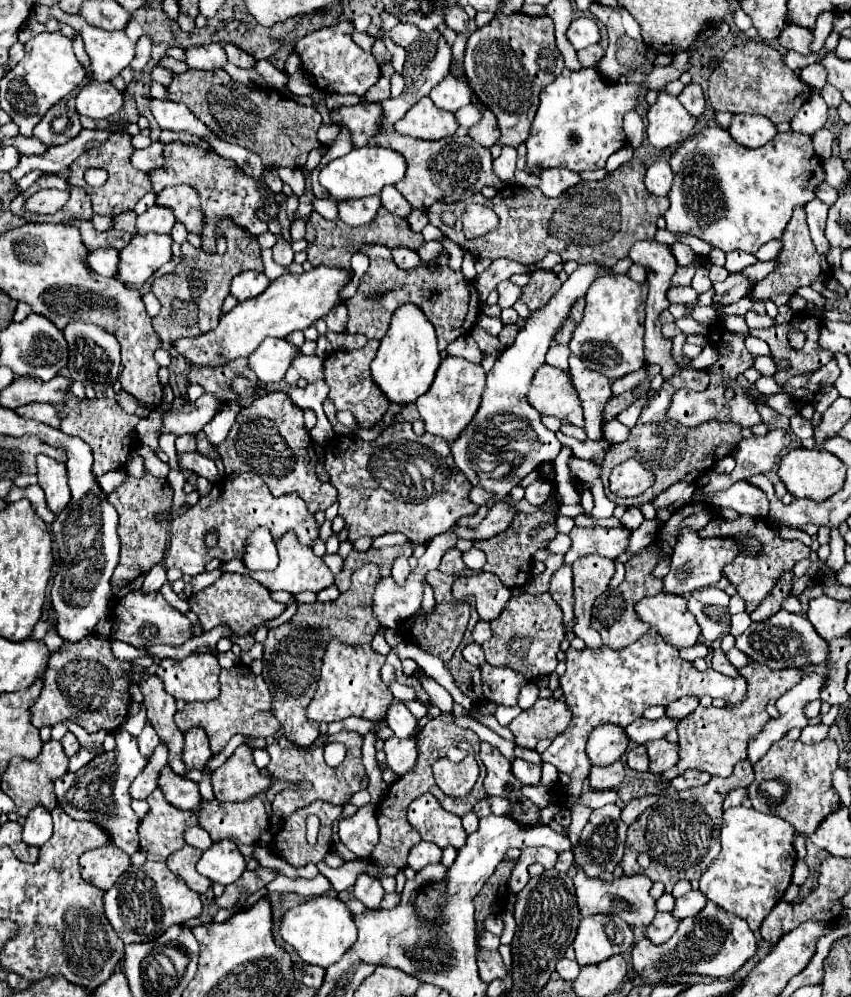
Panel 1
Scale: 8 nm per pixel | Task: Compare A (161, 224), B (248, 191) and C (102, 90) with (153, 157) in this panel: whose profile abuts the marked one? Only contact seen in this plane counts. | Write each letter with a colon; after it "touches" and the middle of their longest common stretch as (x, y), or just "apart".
A: apart
B: touches (163, 160)
C: apart

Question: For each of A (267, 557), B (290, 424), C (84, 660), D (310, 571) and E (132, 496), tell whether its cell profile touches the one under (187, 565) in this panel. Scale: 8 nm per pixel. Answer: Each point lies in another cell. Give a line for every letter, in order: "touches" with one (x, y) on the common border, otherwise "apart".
A: touches (252, 531)
B: touches (271, 491)
C: apart
D: touches (296, 538)
E: touches (168, 540)

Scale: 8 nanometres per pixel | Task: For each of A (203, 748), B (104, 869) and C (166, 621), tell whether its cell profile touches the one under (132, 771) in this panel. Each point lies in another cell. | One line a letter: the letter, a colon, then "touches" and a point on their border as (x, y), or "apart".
A: apart
B: touches (120, 849)
C: apart

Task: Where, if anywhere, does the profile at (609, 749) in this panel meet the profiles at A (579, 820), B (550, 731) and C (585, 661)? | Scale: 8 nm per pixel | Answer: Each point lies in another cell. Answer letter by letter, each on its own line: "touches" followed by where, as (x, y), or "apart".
A: apart
B: apart
C: touches (591, 733)

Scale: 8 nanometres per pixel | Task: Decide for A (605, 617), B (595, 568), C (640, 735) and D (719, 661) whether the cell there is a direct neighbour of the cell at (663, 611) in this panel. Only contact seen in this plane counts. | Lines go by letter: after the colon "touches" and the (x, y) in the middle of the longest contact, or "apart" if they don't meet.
A: touches (638, 615)
B: apart
C: apart
D: apart

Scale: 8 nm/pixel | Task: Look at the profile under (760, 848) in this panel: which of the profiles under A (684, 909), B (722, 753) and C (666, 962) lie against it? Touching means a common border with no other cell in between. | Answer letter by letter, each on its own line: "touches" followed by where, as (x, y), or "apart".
A: touches (704, 894)
B: apart
C: touches (733, 914)

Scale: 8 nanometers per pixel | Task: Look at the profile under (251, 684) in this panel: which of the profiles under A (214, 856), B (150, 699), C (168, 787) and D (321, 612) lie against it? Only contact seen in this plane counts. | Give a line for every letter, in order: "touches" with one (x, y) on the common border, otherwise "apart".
A: apart
B: touches (176, 724)
C: apart
D: touches (271, 702)

